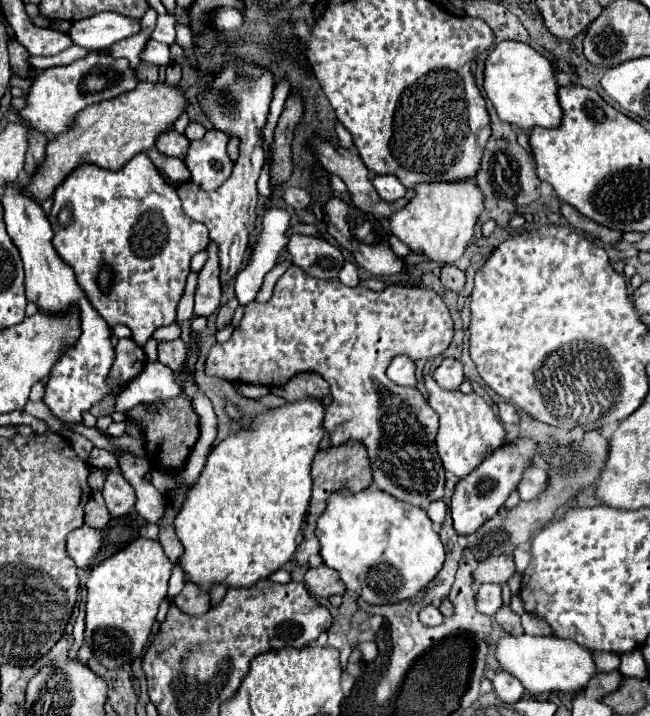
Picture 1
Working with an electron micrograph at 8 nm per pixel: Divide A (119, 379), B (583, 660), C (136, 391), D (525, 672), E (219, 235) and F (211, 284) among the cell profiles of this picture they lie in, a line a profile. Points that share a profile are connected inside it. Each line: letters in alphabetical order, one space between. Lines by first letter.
A
B D
C
E
F

